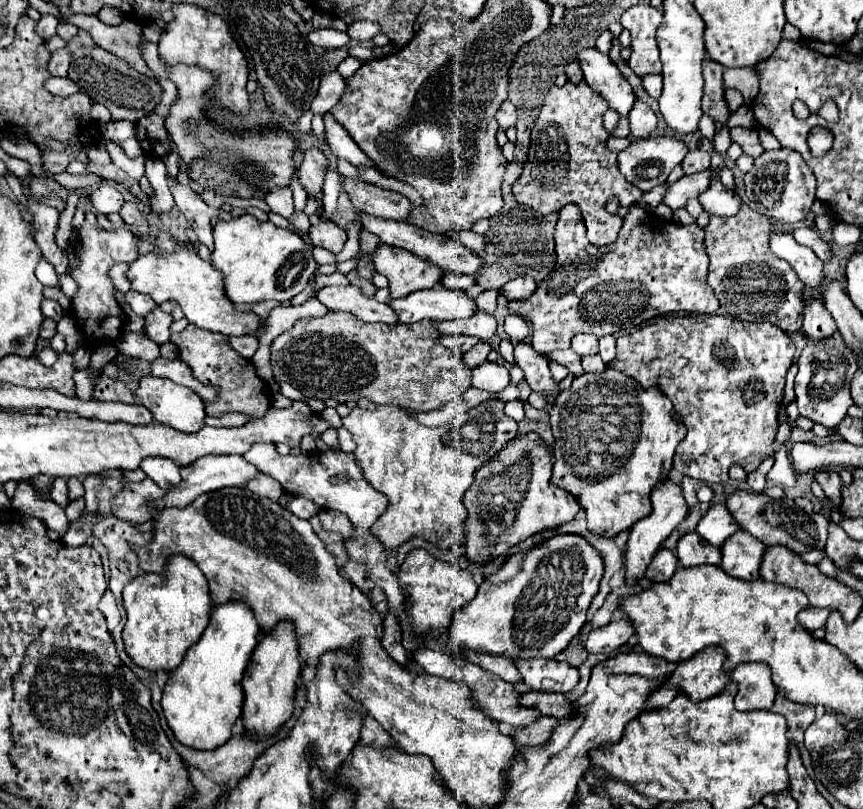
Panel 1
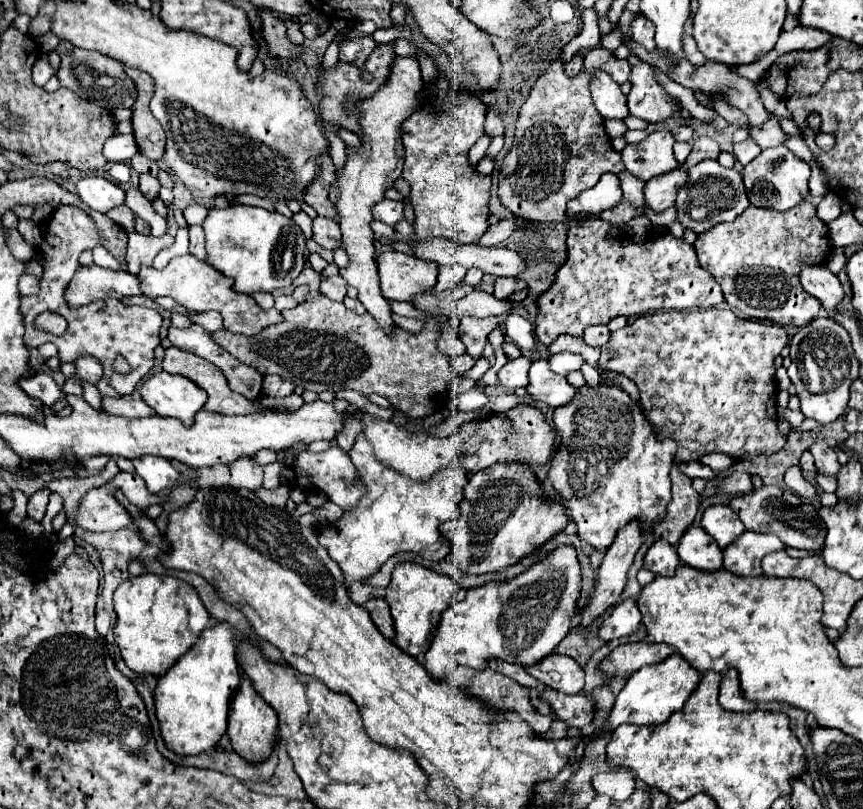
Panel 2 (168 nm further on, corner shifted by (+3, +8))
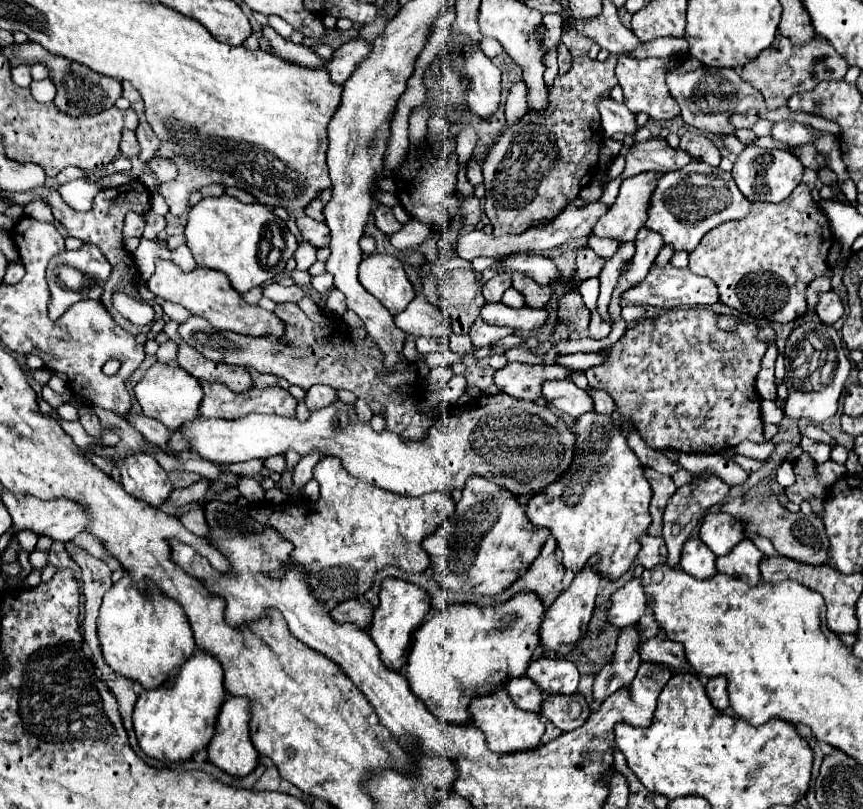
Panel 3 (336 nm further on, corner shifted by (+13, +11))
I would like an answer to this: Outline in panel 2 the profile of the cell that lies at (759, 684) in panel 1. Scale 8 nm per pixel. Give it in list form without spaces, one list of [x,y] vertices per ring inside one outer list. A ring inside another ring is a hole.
[[[731,668],[723,674],[723,682],[721,682],[721,696],[719,696],[719,704],[731,712],[751,712],[757,708],[757,704],[753,704],[751,700],[745,698],[741,686],[739,686],[739,676],[737,670]]]

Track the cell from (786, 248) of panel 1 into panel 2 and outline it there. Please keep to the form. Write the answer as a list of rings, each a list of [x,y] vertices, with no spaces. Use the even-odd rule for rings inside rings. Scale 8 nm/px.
[[[801,264],[801,284],[811,296],[819,298],[827,310],[841,304],[843,286],[825,264]]]

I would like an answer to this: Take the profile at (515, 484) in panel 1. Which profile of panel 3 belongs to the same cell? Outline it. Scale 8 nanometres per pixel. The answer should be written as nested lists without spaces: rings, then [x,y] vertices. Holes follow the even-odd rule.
[[[471,477],[463,489],[463,497],[457,503],[455,513],[433,535],[429,535],[421,543],[421,547],[429,553],[433,565],[433,577],[441,585],[441,589],[445,589],[445,593],[471,591],[481,595],[499,595],[529,569],[529,565],[539,555],[547,537],[549,529],[537,529],[535,525],[529,525],[525,509],[519,505],[517,497],[505,493],[505,489],[493,485],[491,481],[485,481],[483,477]]]

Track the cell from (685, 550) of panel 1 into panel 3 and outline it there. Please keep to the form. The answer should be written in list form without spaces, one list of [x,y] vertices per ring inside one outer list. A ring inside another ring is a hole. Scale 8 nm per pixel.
[[[689,539],[683,545],[683,555],[681,555],[681,569],[697,579],[709,579],[717,573],[715,567],[715,559],[713,553],[709,553],[709,549],[705,547],[703,541],[699,539]]]

